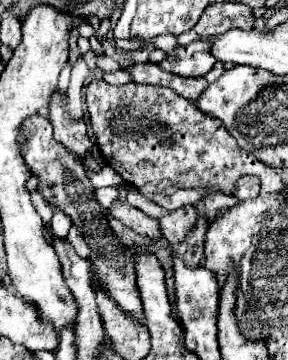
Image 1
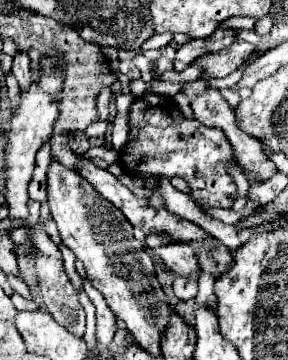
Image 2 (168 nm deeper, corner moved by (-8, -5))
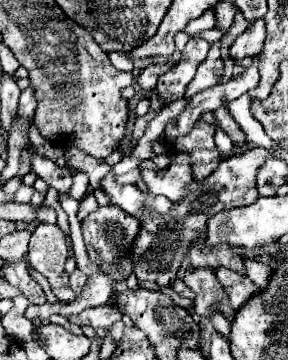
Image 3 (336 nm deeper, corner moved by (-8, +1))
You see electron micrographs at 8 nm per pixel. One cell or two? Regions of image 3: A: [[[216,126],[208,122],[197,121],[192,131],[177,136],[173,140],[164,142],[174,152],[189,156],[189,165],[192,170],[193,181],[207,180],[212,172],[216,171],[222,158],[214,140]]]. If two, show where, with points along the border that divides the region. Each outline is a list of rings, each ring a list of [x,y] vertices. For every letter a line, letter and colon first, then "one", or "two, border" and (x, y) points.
A: one

